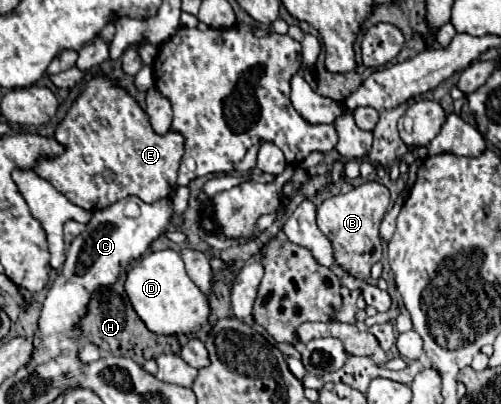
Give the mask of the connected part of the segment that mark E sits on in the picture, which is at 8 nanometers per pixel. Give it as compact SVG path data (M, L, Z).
M103 72L87 80L83 92L55 128L53 138L67 146L65 154L55 158L39 156L33 170L49 180L69 202L89 212L103 210L127 196L139 196L143 202L169 196L185 154L185 138L175 130L163 136L157 134L137 100Z

